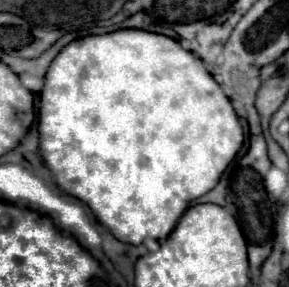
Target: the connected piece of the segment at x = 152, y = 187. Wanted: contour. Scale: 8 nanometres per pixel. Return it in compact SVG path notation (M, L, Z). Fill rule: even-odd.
M116 30L110 34L102 34L102 36L86 36L80 40L72 40L70 44L66 44L60 50L60 54L52 60L52 64L46 72L44 92L40 94L40 122L38 122L40 154L44 158L44 164L54 174L56 184L64 192L86 202L90 206L90 210L94 212L94 216L104 226L108 226L110 232L120 242L142 244L146 238L164 240L174 230L174 226L180 220L180 216L184 214L184 210L194 200L198 200L200 196L204 196L218 184L222 172L228 168L228 164L234 160L234 156L240 152L240 148L244 144L244 130L238 122L238 116L236 116L228 96L222 92L222 88L210 76L208 70L206 70L206 102L202 102L202 90L204 90L202 76L204 76L204 62L200 58L196 58L192 52L184 50L176 40L162 36L162 34L146 32L146 30Z

